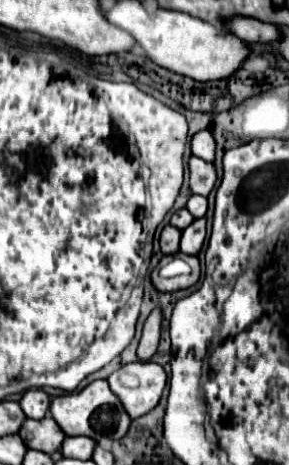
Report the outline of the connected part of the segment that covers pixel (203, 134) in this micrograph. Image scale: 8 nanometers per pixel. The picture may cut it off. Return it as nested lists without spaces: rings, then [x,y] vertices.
[[[200,131],[192,137],[192,153],[208,163],[214,163],[214,153],[216,153],[216,141],[210,131]]]

